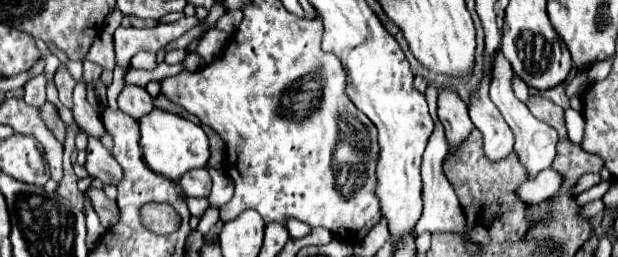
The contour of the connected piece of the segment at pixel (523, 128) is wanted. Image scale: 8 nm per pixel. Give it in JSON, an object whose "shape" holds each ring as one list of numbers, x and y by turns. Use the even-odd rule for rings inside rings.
{"shape":[[499,52,495,56,495,62,493,62,493,80,491,80,491,100,495,102,495,106,501,110,503,118,507,120,507,124,513,128,515,132,515,152,519,154,519,160,521,164,527,168,529,172,529,178,535,178,537,172,541,172,543,168,549,168,553,158,555,158,555,144,557,144,557,132,555,128,543,124,541,120,537,120,529,108,519,102,511,90,511,78,513,78,513,68,511,64,505,60,505,56]]}

